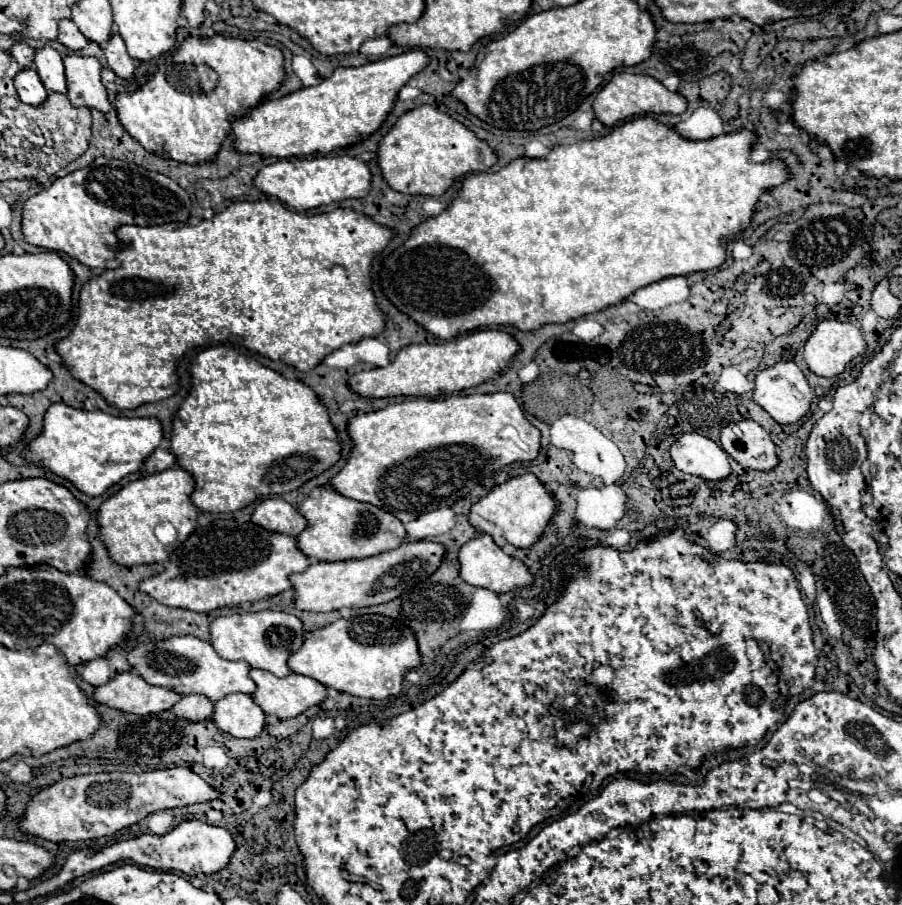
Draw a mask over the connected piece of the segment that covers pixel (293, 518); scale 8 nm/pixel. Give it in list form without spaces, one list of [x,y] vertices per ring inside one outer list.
[[[264,498],[254,514],[252,522],[278,534],[288,534],[288,536],[298,536],[306,528],[306,520],[282,498]]]

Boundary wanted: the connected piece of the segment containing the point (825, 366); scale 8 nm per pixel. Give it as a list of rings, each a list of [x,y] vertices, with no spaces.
[[[822,320],[804,346],[804,360],[818,376],[836,376],[846,364],[866,352],[862,332],[852,322]]]

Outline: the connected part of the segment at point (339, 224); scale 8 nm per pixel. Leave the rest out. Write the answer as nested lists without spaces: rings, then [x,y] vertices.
[[[260,200],[260,202],[234,202],[224,212],[214,214],[208,220],[202,220],[200,224],[186,224],[186,222],[174,222],[174,224],[162,224],[162,226],[120,226],[116,230],[116,236],[122,240],[122,248],[118,250],[120,266],[116,270],[104,270],[100,276],[90,278],[78,298],[78,320],[64,340],[56,342],[56,350],[64,362],[64,366],[70,370],[70,374],[84,382],[86,386],[94,388],[110,406],[116,406],[118,410],[124,408],[138,408],[148,402],[158,402],[168,396],[172,396],[176,386],[176,362],[178,358],[192,350],[192,348],[206,348],[206,346],[220,346],[230,344],[234,348],[244,348],[248,352],[260,354],[270,360],[280,360],[284,364],[294,366],[296,370],[312,370],[322,362],[324,356],[328,356],[332,350],[342,348],[344,344],[358,342],[362,338],[370,338],[382,332],[384,328],[384,314],[378,310],[374,294],[370,290],[370,266],[372,258],[386,248],[386,244],[392,238],[390,228],[384,228],[376,222],[372,222],[368,216],[362,216],[354,210],[338,208],[328,214],[316,214],[316,216],[302,216],[294,210],[288,210],[278,200]]]

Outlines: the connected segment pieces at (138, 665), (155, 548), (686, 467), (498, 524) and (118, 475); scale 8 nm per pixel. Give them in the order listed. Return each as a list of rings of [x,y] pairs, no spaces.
[[[170,636],[166,640],[142,642],[126,654],[126,660],[130,662],[132,670],[152,686],[162,686],[178,694],[202,694],[212,702],[224,698],[226,694],[252,694],[256,690],[256,684],[248,676],[250,666],[246,662],[230,662],[220,658],[210,642],[196,636]]]
[[[168,468],[164,472],[144,476],[122,486],[114,496],[104,500],[98,510],[100,540],[108,548],[114,564],[164,564],[170,556],[170,546],[162,546],[154,536],[154,526],[160,522],[170,522],[178,530],[178,540],[184,542],[196,528],[198,510],[190,502],[194,490],[192,476],[182,468]]]
[[[696,432],[678,436],[670,446],[670,456],[676,468],[704,480],[722,480],[730,474],[728,454],[716,442]]]
[[[534,474],[514,476],[508,482],[492,488],[486,496],[482,496],[476,504],[472,504],[468,522],[488,536],[492,536],[496,546],[512,544],[516,548],[530,548],[544,532],[544,526],[554,516],[554,498],[544,490]]]
[[[52,404],[44,416],[42,432],[28,442],[22,458],[72,482],[88,496],[104,494],[112,484],[142,468],[144,456],[152,454],[162,440],[156,418],[120,418],[112,414],[84,412],[66,404]]]

